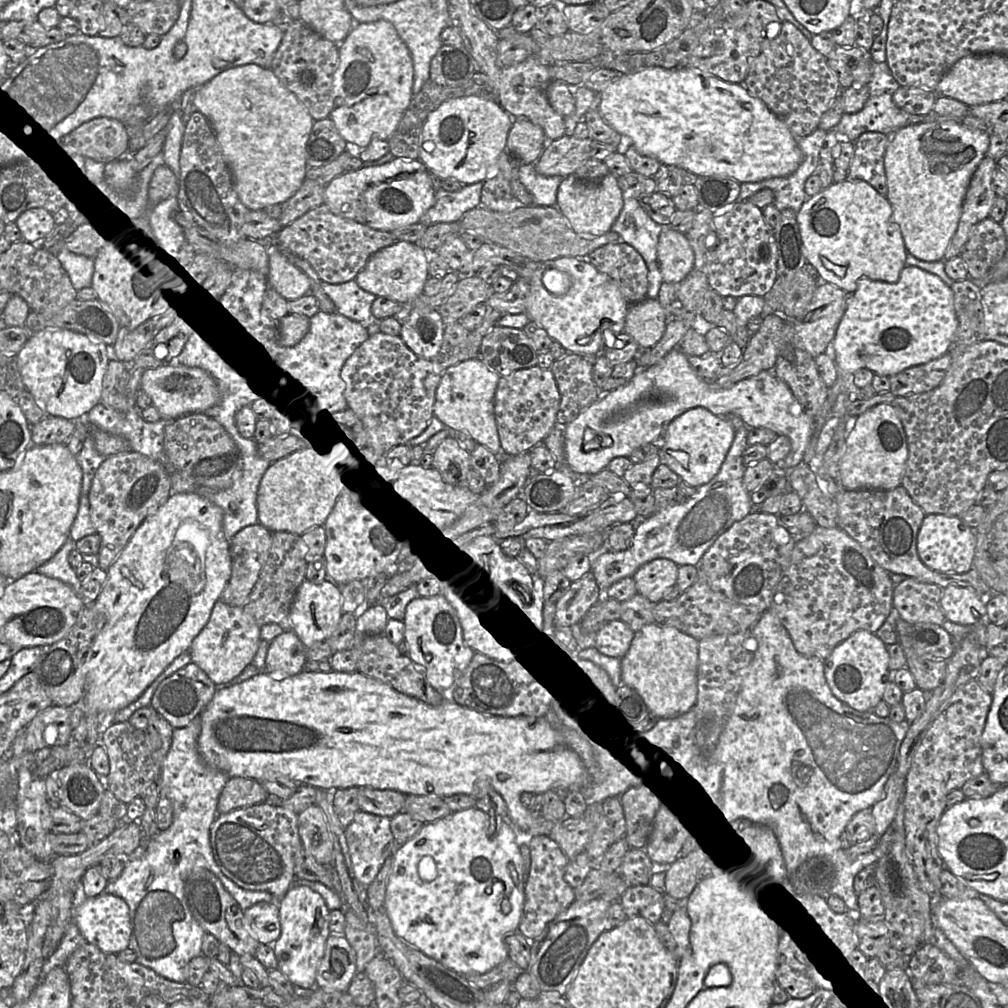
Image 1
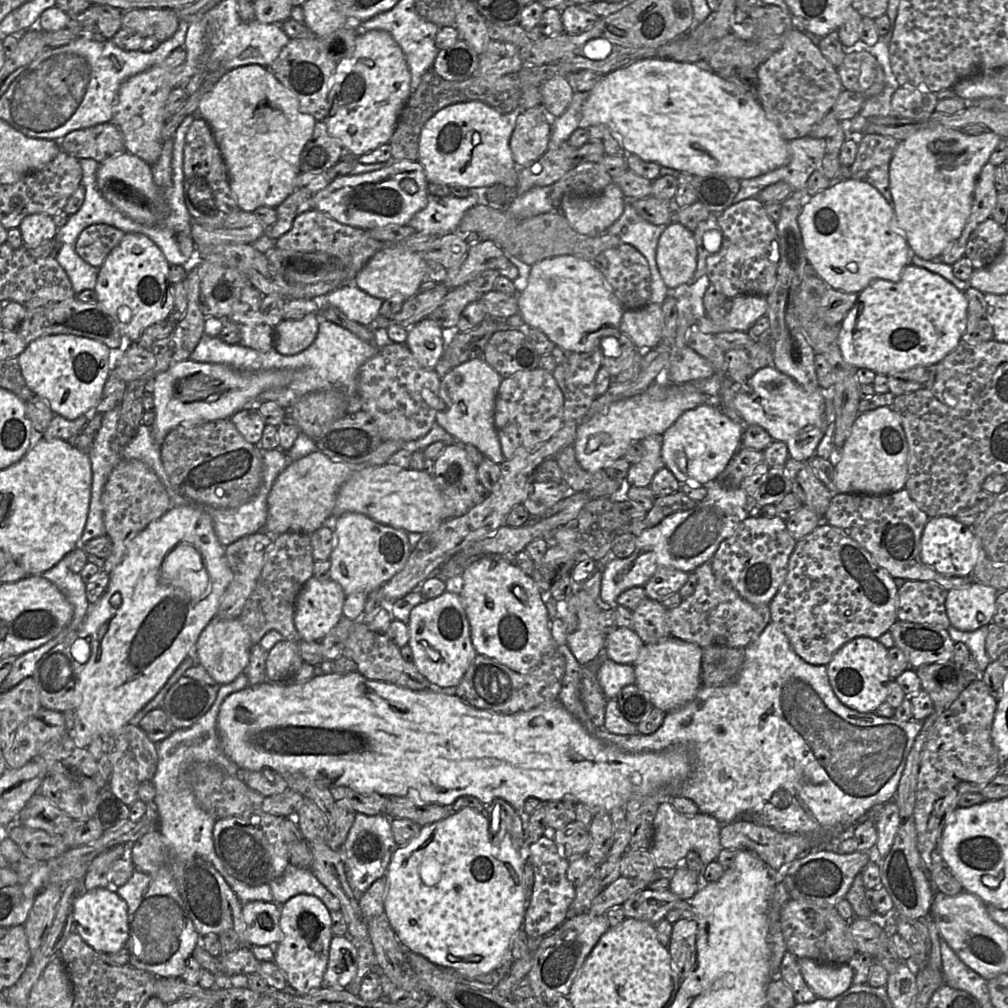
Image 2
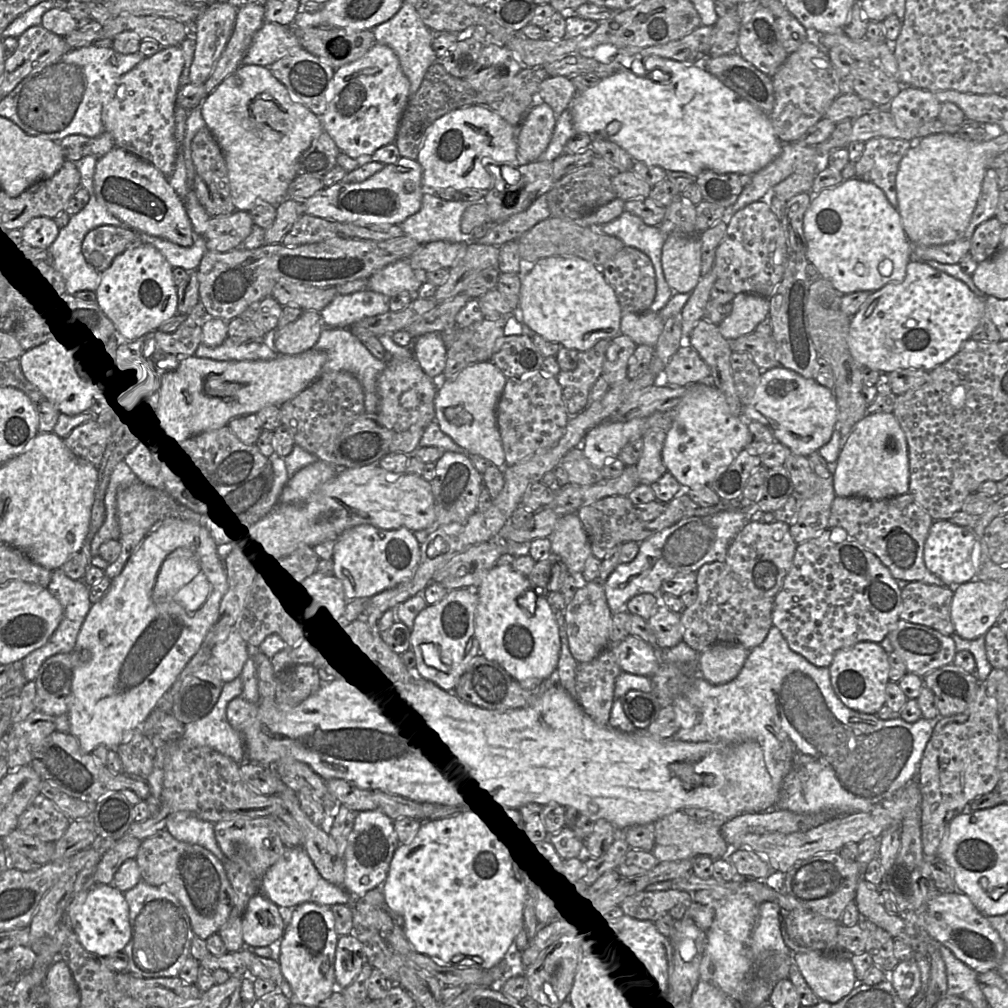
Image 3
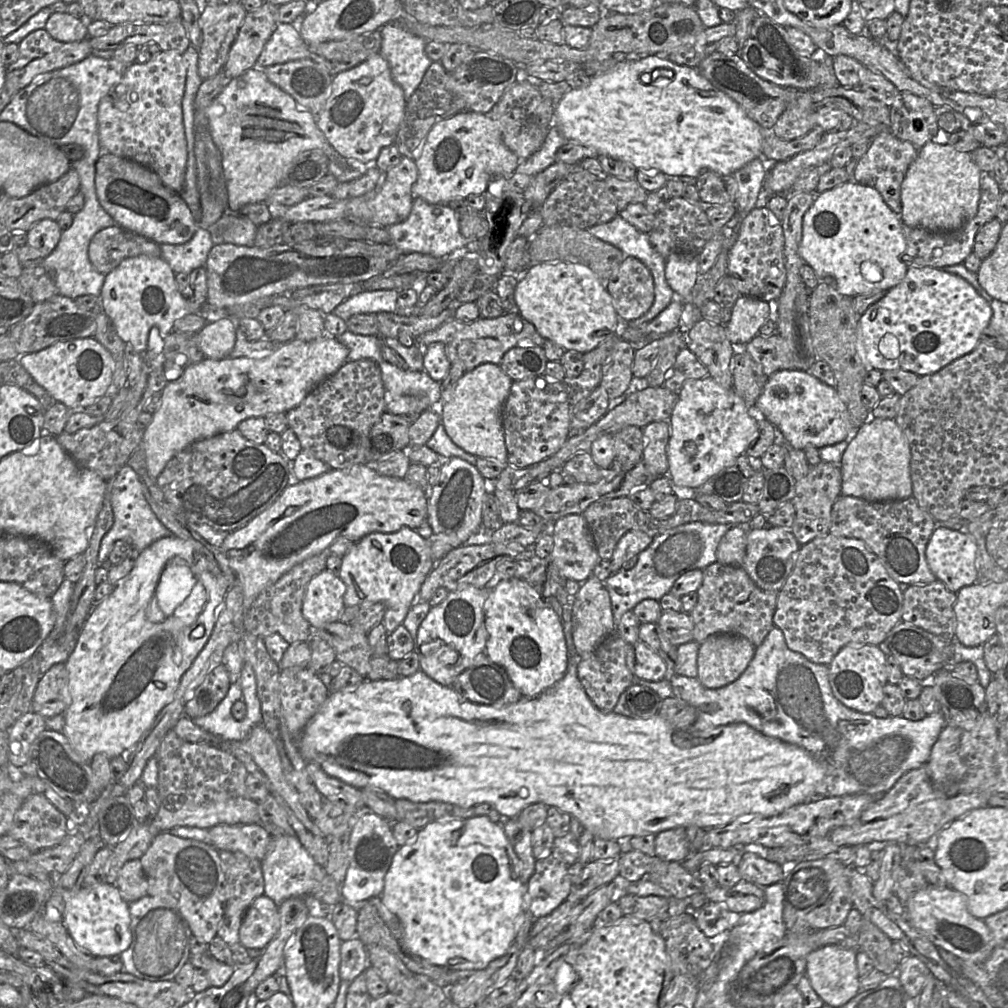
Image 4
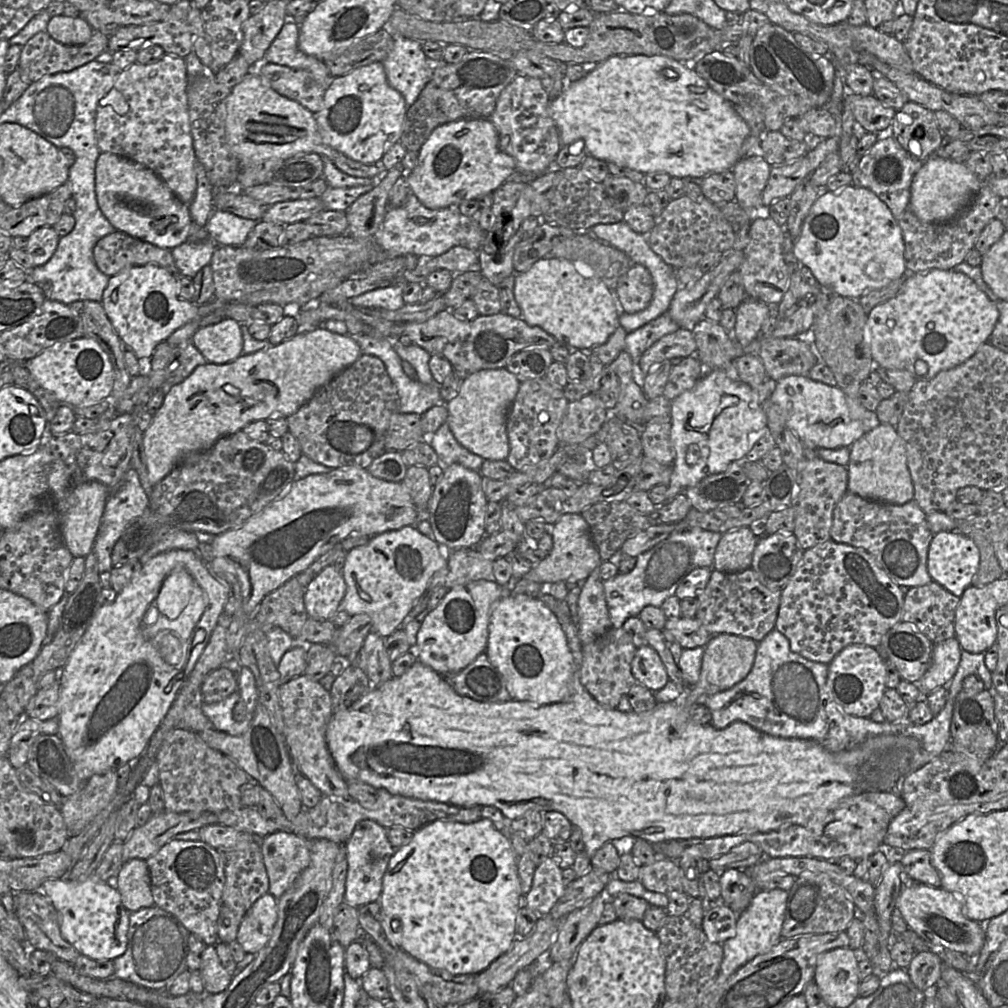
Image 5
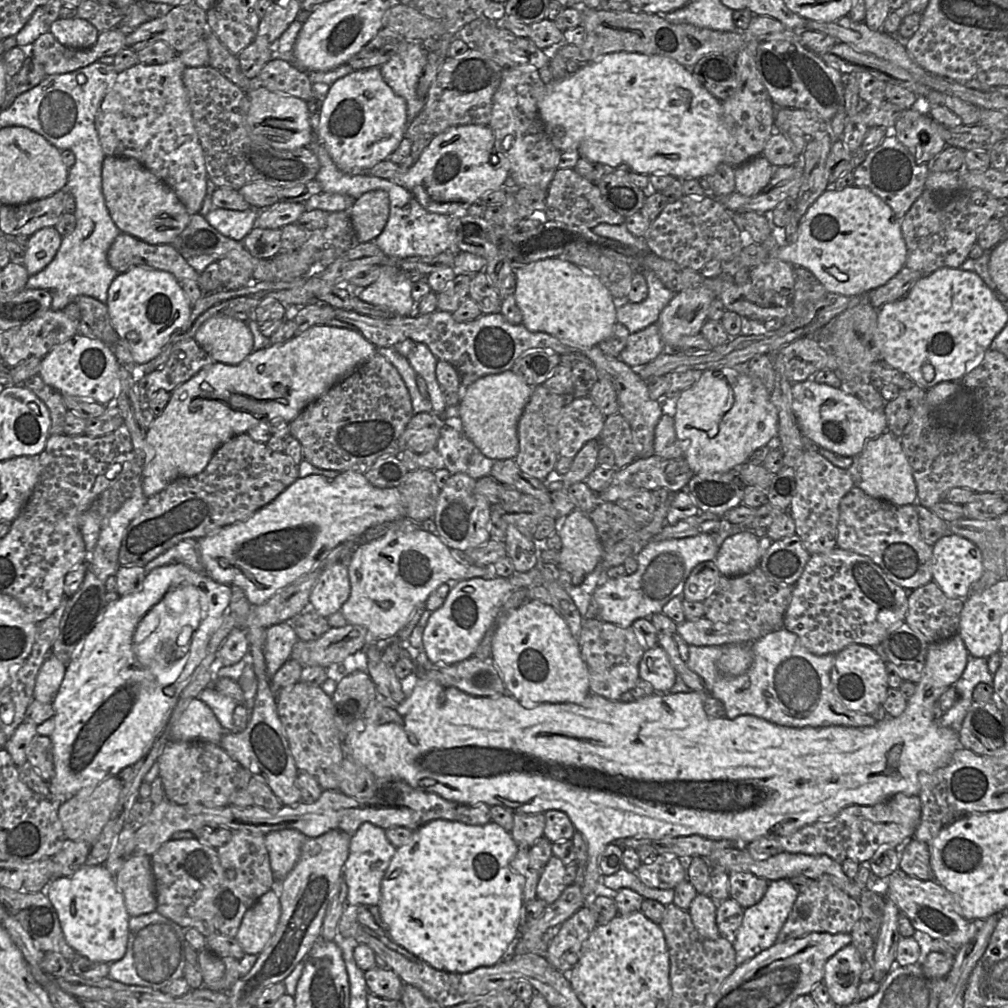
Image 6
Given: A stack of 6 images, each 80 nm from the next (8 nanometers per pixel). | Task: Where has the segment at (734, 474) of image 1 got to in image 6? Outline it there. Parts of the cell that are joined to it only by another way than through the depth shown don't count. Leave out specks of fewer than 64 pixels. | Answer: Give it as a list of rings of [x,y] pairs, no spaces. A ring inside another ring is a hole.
[[[710,533],[650,541],[636,556],[638,569],[631,575],[607,578],[592,594],[597,607],[597,618],[621,628],[630,628],[639,619],[662,612],[664,605],[682,594],[684,584],[692,569],[706,561],[714,561],[718,546]]]

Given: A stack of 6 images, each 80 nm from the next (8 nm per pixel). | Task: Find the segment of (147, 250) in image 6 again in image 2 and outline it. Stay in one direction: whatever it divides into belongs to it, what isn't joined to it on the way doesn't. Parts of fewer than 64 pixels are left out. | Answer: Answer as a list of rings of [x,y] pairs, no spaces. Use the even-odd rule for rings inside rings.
[[[92,224],[81,231],[75,251],[85,262],[100,268],[104,260],[122,240],[125,233],[107,224]]]

